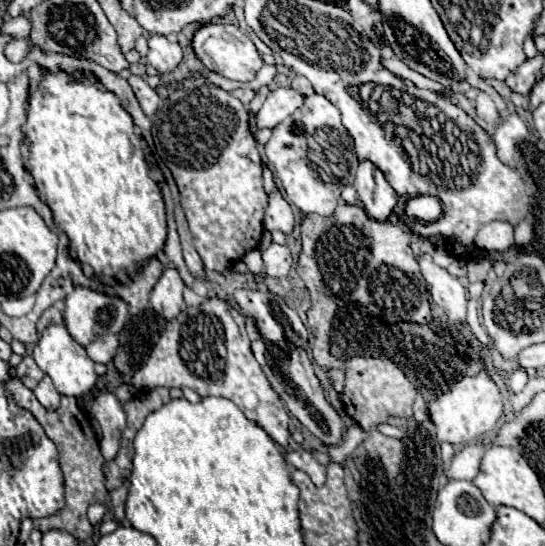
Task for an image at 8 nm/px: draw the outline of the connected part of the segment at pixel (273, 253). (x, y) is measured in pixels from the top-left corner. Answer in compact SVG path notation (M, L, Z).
M272 242L264 252L262 252L262 260L266 264L266 274L280 278L286 276L292 268L292 254L290 248L286 244L276 244Z

